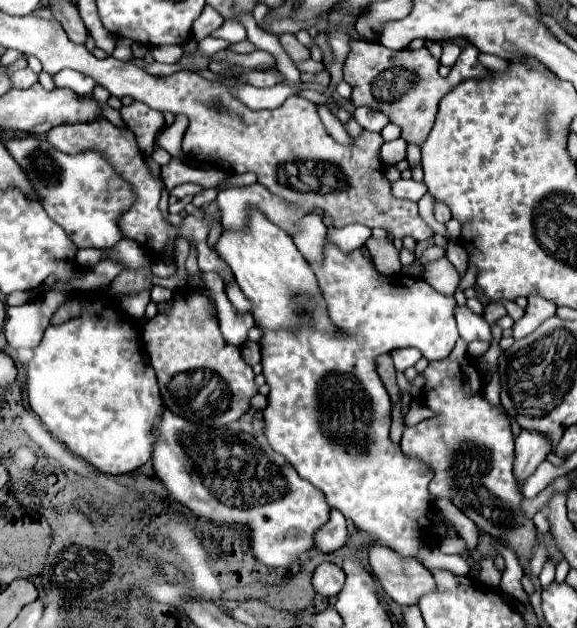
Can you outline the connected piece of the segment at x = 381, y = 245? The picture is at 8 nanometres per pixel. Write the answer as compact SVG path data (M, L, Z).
M370 238L366 242L366 248L372 254L372 262L376 266L376 270L384 276L392 276L392 274L400 274L402 266L398 260L398 250L394 248L394 244L386 238L386 240L376 240Z

